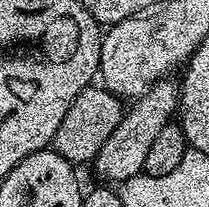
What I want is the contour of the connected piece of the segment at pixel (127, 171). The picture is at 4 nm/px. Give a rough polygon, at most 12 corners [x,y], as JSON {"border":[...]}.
{"border":[[155,83],[98,149],[97,180],[139,175],[173,122],[180,83]]}

